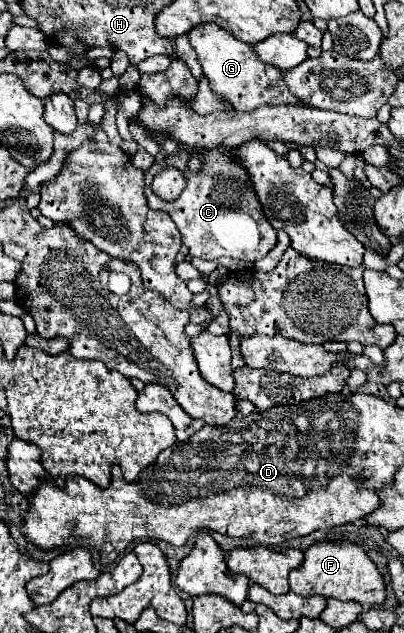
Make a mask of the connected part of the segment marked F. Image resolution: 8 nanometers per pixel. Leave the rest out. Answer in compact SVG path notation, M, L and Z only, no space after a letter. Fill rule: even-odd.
M315 543L305 551L305 561L299 569L293 569L289 575L289 587L301 597L335 597L341 601L357 601L363 605L383 605L385 601L385 583L375 563L367 553L353 543Z

